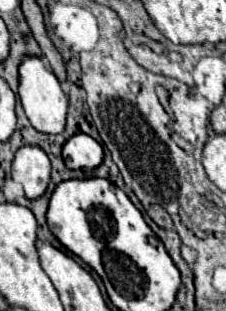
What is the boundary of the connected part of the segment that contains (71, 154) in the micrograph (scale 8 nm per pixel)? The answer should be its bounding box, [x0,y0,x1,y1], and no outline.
[63,132,103,170]

